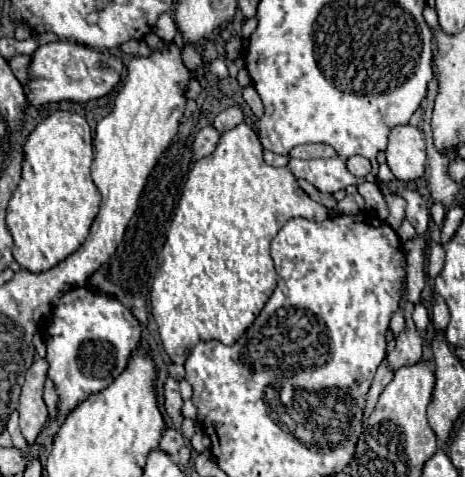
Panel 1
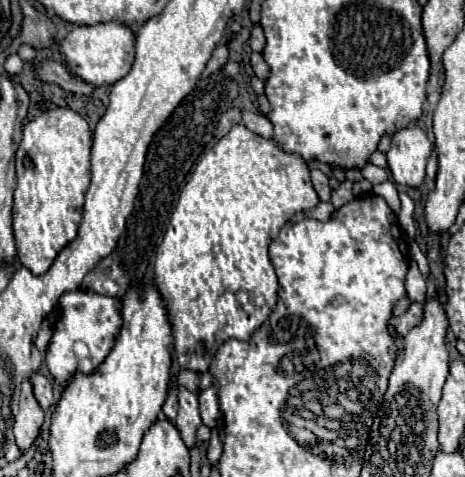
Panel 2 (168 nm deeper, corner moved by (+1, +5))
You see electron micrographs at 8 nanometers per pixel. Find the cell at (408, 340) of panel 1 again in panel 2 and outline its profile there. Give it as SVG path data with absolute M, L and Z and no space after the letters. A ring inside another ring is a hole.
M411 303L411 307L397 319L395 329L401 337L405 337L413 327L421 325L421 321L423 321L423 305L421 303Z

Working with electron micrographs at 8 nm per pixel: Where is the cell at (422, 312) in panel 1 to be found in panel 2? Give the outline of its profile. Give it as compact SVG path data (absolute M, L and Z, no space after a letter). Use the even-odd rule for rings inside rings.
M411 263L409 273L407 273L407 297L415 303L425 303L425 291L427 291L425 287L427 287L427 283L419 273L417 263Z

